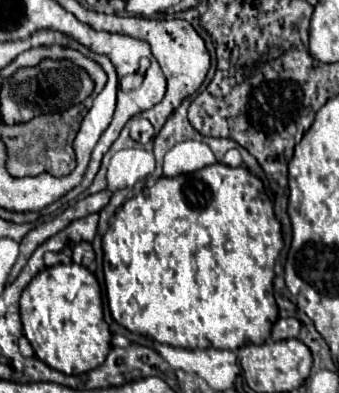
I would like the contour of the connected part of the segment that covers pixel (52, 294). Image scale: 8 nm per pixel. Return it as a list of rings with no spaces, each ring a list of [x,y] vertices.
[[[56,264],[34,276],[22,292],[20,316],[36,356],[58,372],[86,374],[100,366],[110,352],[110,330],[102,318],[100,284],[80,264]]]

